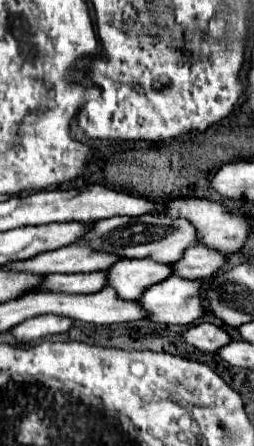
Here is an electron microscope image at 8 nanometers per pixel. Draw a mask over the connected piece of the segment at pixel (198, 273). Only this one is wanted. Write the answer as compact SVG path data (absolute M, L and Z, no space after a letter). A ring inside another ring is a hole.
M195 245L183 253L183 261L173 263L175 275L187 279L207 279L227 263L227 255L207 245Z

